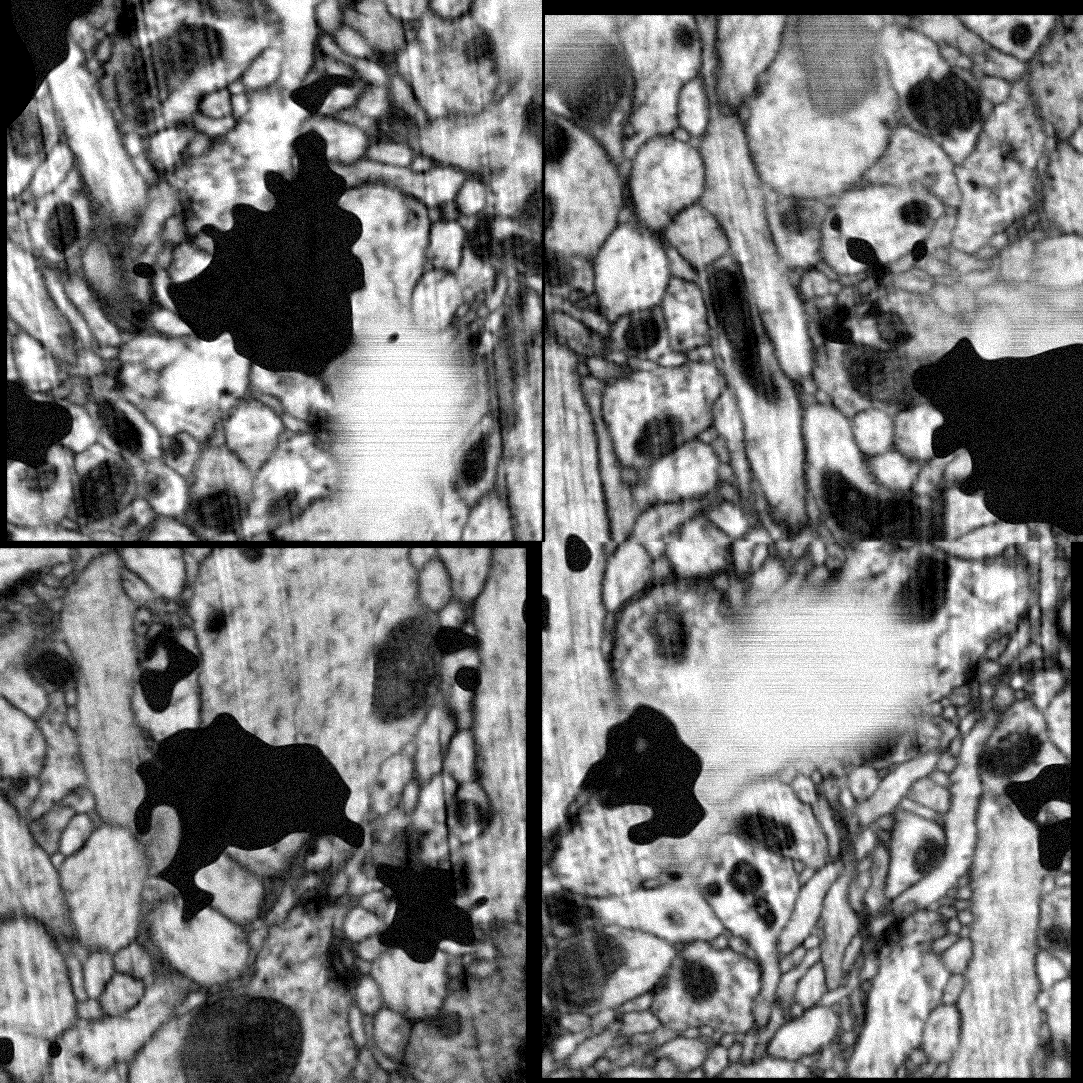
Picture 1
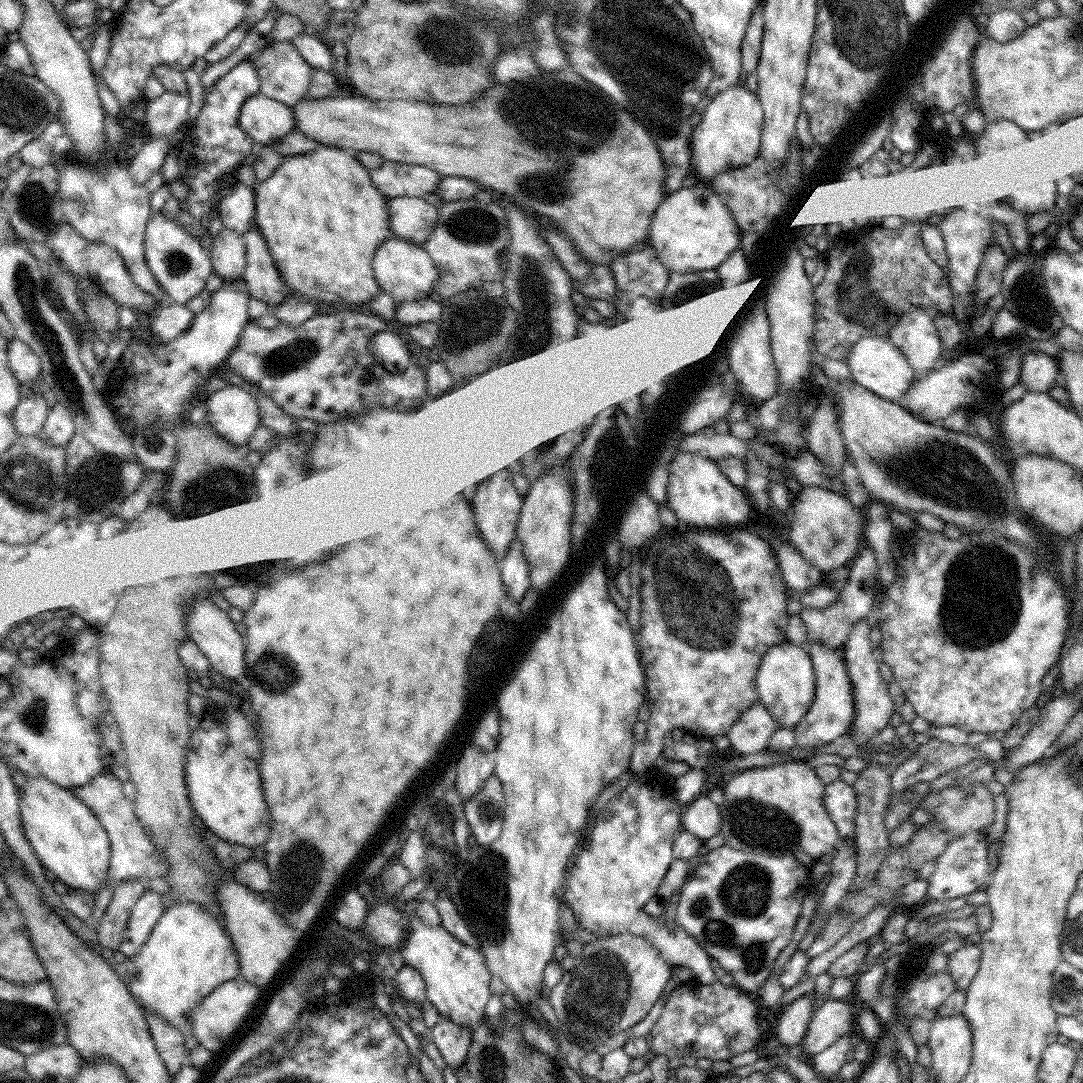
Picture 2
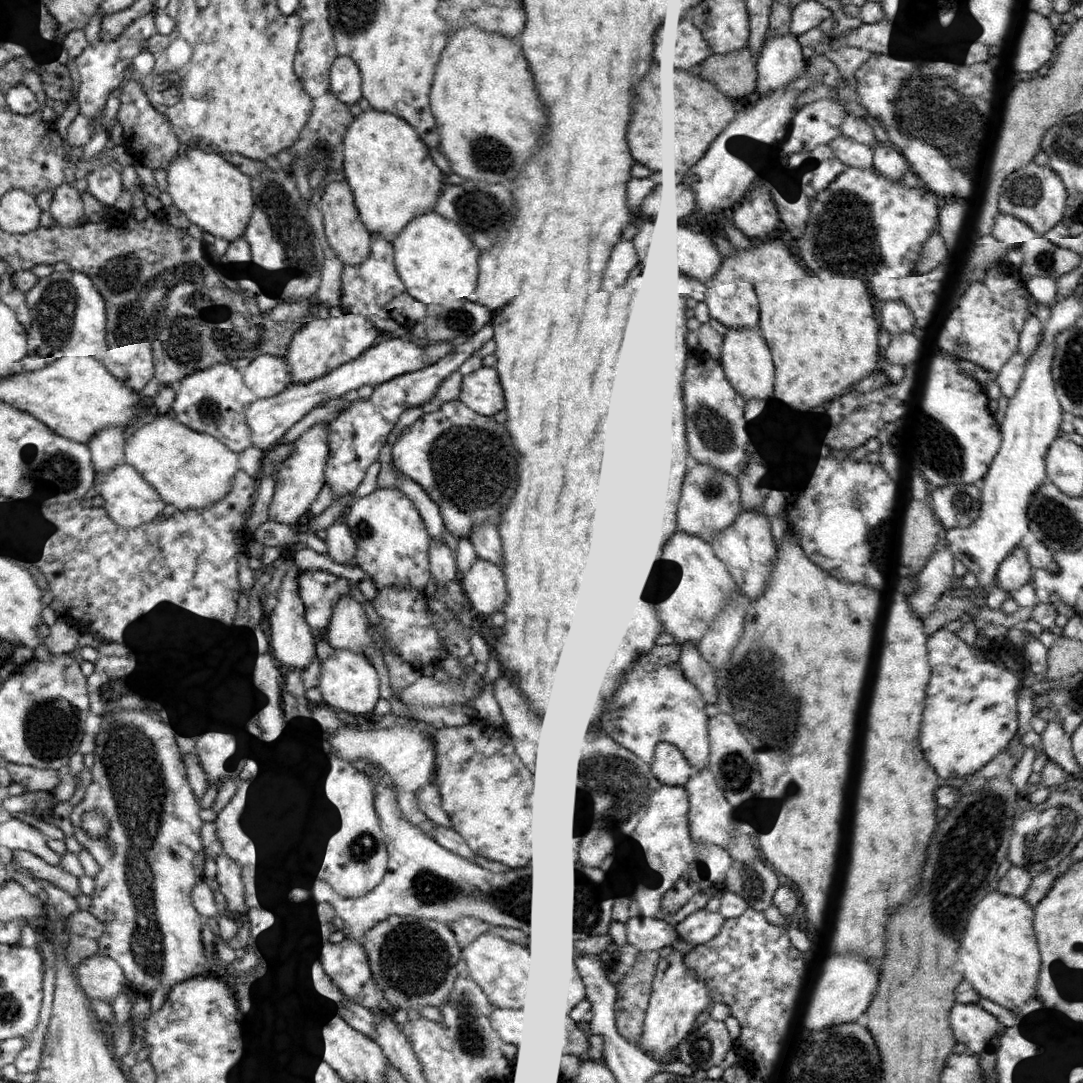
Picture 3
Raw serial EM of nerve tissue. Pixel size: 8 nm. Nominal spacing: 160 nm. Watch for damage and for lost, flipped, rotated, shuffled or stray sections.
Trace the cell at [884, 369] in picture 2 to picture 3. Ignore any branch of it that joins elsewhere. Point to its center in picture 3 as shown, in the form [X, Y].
[268, 376]

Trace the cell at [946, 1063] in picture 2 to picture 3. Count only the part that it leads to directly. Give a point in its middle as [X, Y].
[101, 977]

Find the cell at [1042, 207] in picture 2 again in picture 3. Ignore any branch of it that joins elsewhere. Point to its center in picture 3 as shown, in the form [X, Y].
[18, 213]

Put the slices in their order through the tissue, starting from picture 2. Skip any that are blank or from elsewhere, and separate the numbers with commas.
2, 1, 3

